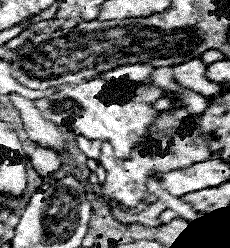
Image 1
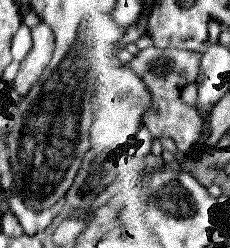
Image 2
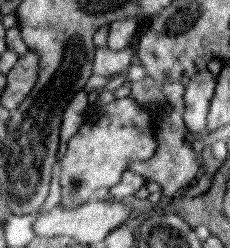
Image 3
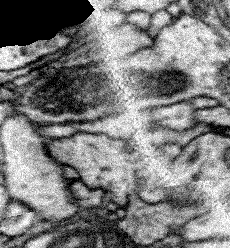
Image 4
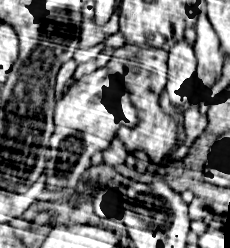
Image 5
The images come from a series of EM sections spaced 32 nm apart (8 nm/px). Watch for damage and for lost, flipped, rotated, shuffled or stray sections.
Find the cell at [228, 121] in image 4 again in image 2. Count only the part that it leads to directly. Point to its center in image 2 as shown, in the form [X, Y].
[128, 11]

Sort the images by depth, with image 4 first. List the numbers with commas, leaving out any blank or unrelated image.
4, 3, 1, 5, 2

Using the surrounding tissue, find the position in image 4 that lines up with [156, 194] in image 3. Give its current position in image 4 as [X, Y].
[118, 216]

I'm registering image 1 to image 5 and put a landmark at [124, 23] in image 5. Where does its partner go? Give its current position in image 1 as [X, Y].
[217, 101]

